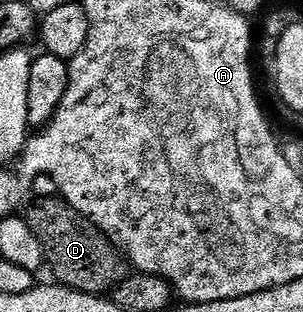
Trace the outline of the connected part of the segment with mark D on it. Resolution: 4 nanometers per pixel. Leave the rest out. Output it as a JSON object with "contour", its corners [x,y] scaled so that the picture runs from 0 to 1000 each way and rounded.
{"contour":[[[135,635],[109,644],[86,683],[86,708],[125,756],[145,798],[155,849],[172,849],[185,875],[182,901],[238,929],[267,929],[287,942],[366,946],[403,897],[429,875],[429,843],[403,811],[399,792],[373,776],[340,737],[327,737],[294,699],[271,689],[215,647],[208,635]]]}

